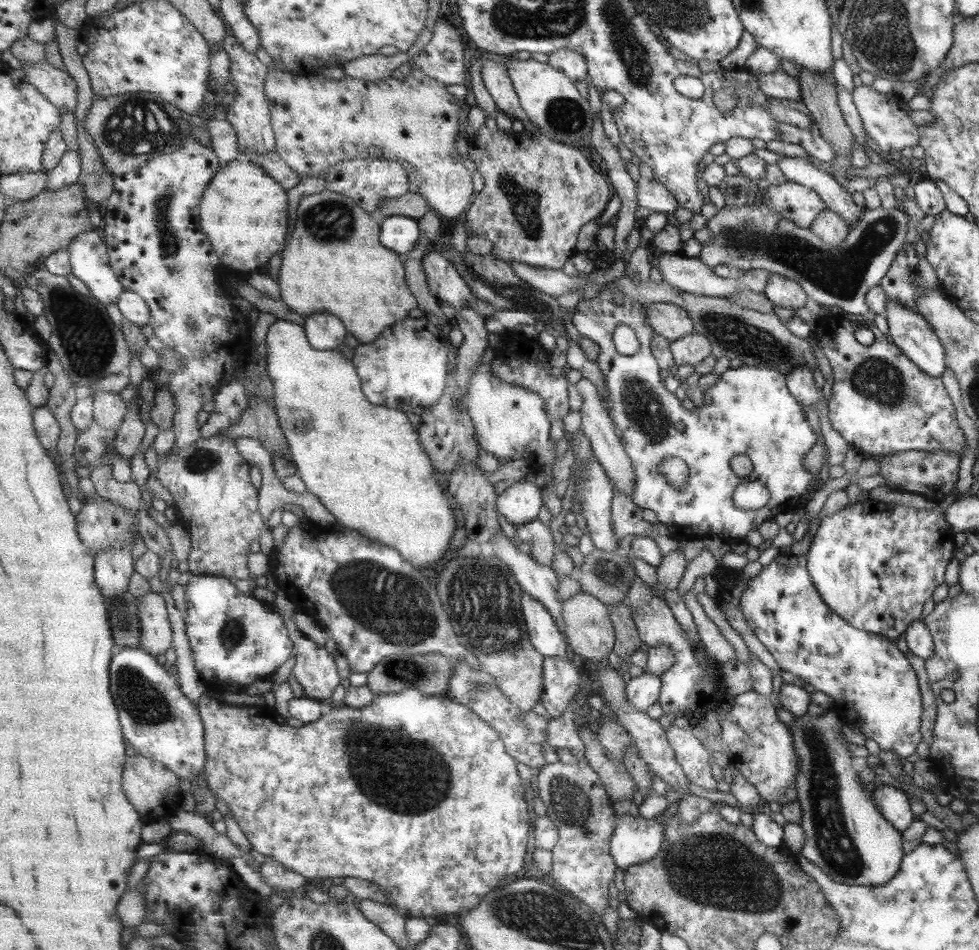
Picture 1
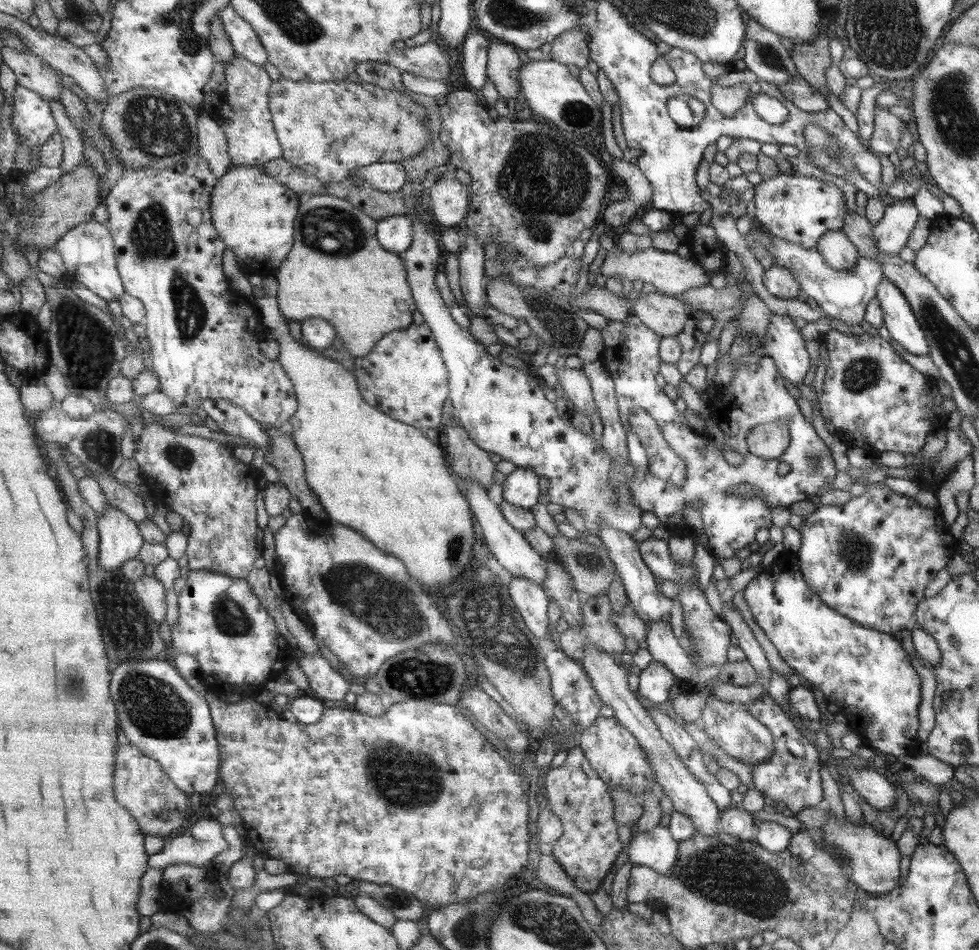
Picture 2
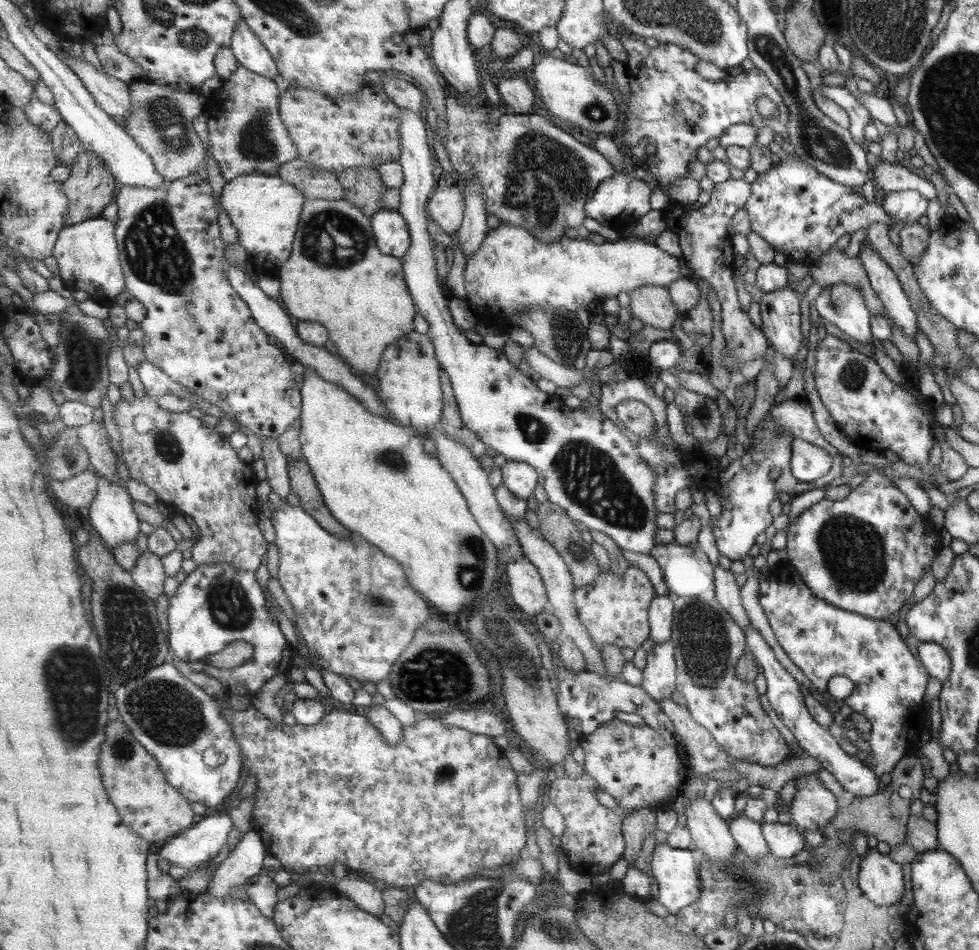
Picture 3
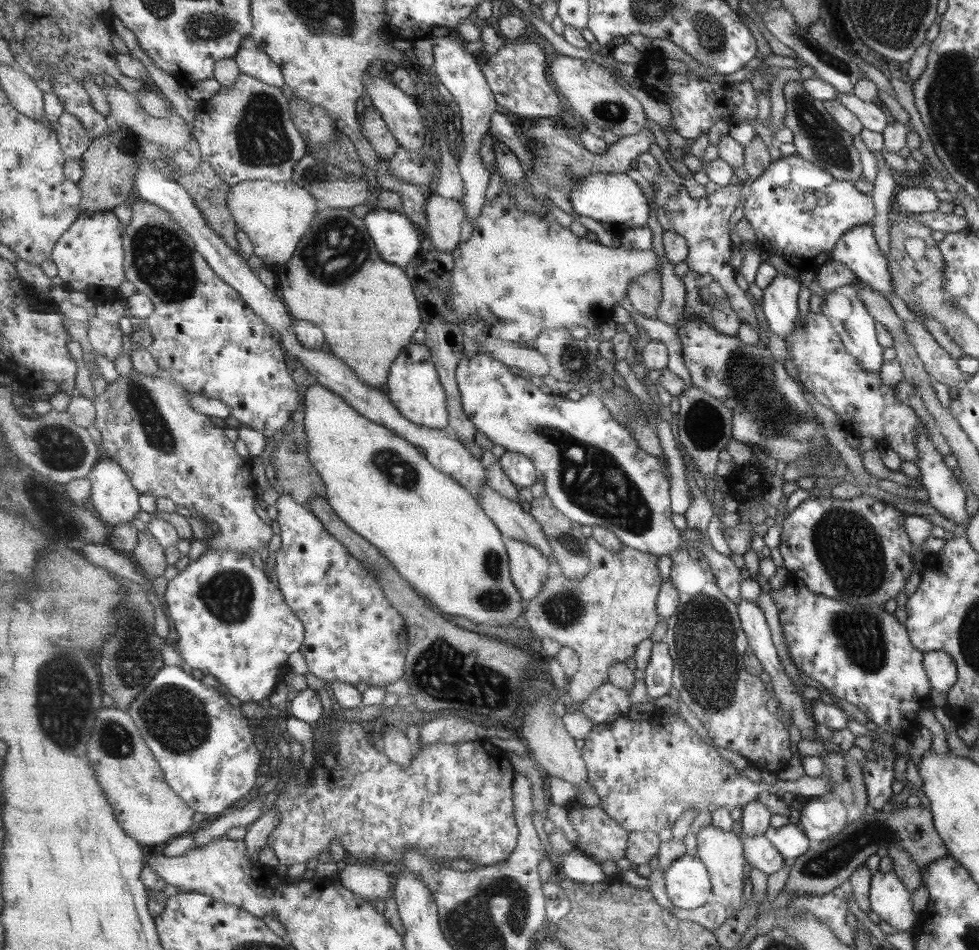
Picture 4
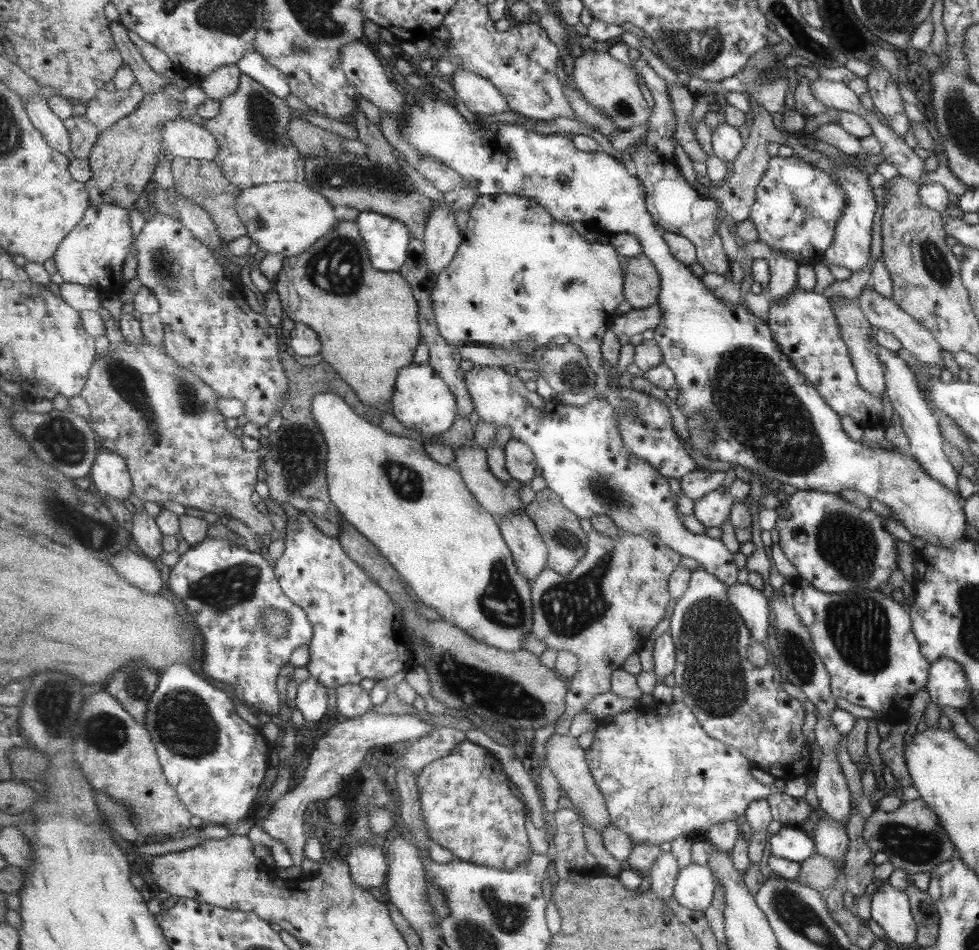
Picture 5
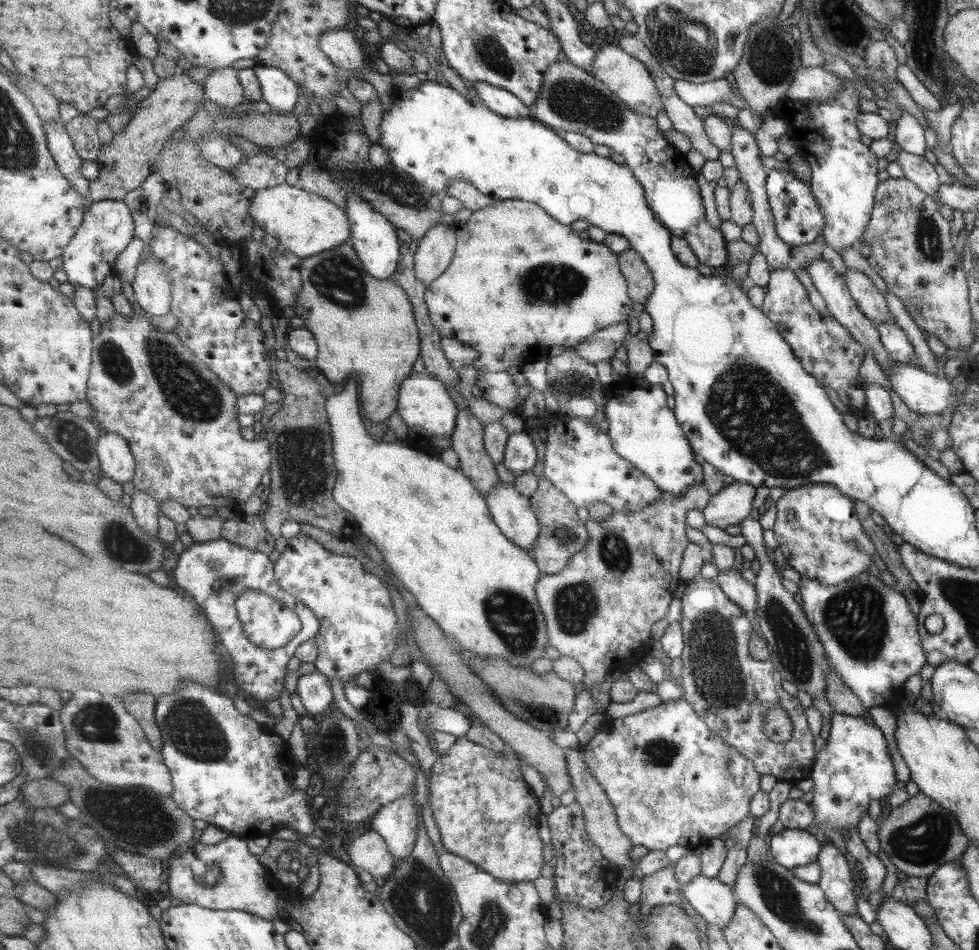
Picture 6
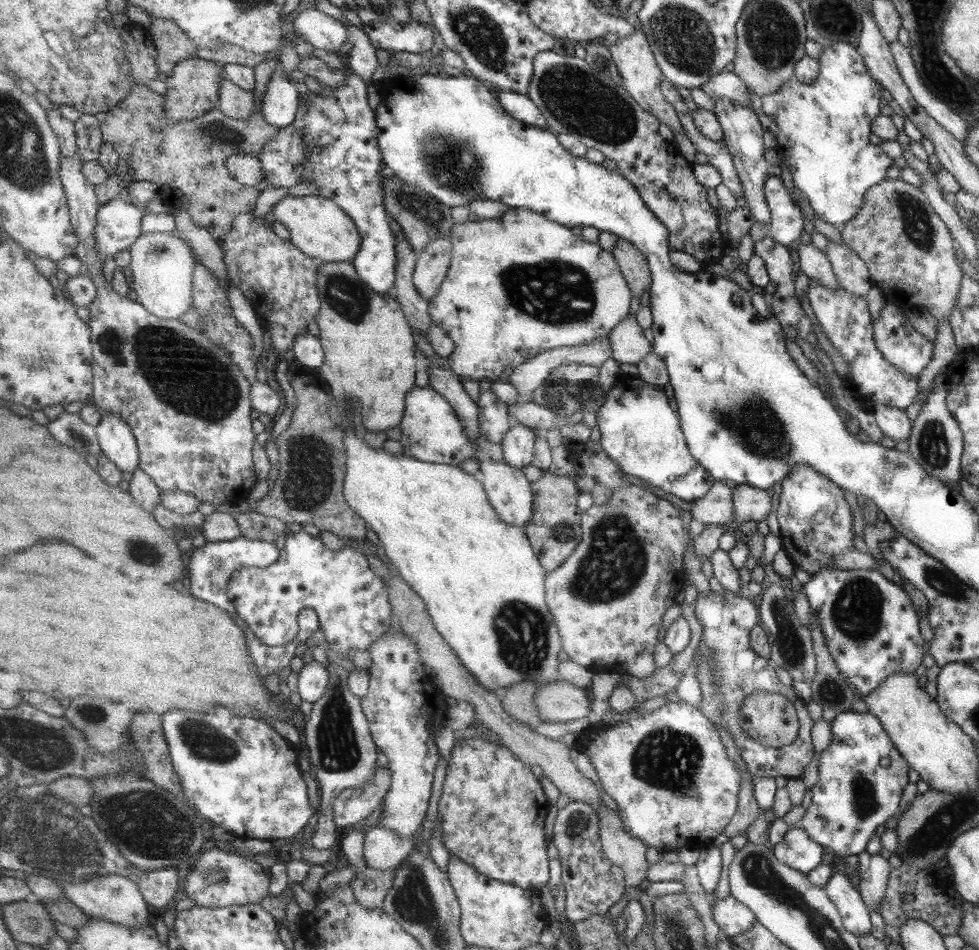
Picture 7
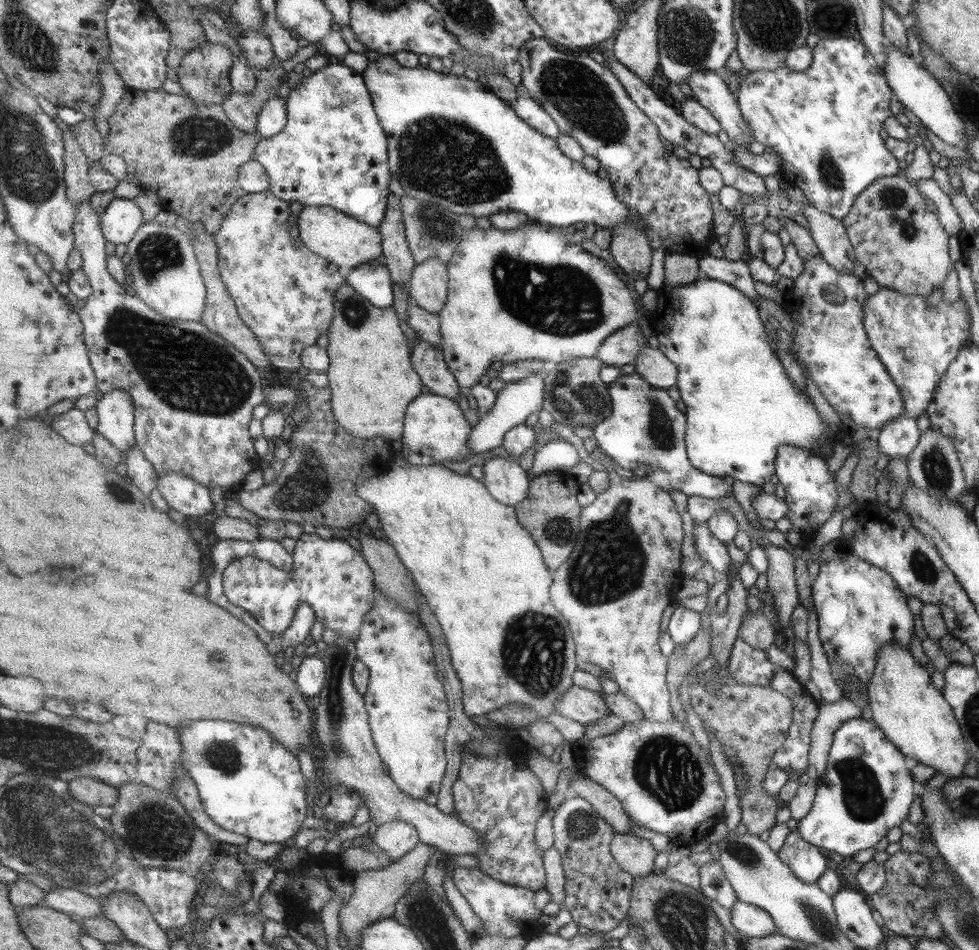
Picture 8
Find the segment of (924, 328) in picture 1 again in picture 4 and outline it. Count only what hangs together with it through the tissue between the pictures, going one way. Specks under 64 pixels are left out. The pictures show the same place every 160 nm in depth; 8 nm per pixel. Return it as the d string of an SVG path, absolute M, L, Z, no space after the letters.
M872 225L856 226L856 228L848 230L836 242L836 246L832 250L831 260L847 265L849 270L855 274L856 279L876 293L882 295L884 292L892 292L894 290L892 278L888 270L887 258L878 249L878 244L872 231Z

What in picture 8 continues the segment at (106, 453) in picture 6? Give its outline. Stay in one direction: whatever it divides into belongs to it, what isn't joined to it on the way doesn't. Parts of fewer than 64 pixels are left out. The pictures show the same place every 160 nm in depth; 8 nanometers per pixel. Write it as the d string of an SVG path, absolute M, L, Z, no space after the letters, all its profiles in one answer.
M116 390L109 394L103 394L95 407L100 414L100 425L97 431L111 442L115 448L118 448L126 458L128 452L138 446L138 440L136 439L135 405L131 395L126 390Z

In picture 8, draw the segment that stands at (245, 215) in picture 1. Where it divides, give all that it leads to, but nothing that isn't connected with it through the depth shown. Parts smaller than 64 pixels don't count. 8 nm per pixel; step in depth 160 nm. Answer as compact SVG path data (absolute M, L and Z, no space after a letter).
M305 206L298 216L300 239L315 254L329 259L335 266L346 266L353 270L357 266L384 260L382 234L379 228L369 226L360 219L351 218L348 214L332 206Z

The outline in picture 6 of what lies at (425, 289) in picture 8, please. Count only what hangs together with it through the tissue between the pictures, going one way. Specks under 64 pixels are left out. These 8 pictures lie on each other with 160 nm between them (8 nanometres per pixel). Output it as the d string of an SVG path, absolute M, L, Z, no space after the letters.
M449 221L439 222L419 241L420 247L416 252L416 275L417 278L429 286L437 277L444 272L452 262L455 253L455 233L449 228Z

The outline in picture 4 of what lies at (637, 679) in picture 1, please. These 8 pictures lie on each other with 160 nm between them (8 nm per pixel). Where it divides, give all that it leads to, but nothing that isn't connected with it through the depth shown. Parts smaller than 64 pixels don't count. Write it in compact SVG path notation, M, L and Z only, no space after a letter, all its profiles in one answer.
M663 642L653 643L647 666L644 668L643 685L648 694L647 702L654 698L667 695L671 688L673 660L668 654L668 647Z

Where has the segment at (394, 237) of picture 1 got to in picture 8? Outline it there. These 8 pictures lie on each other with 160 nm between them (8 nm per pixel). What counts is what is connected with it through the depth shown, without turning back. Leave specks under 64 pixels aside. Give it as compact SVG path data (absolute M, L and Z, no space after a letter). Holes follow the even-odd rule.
M333 60L329 67L302 78L286 101L288 123L285 130L271 138L262 138L253 158L269 175L268 189L287 202L299 201L305 206L332 206L351 218L380 228L392 194L389 191L392 172L387 152L387 133L375 112L373 96L364 83L364 75L340 60ZM384 260L357 266L348 274L347 282L377 308L393 307L394 280Z

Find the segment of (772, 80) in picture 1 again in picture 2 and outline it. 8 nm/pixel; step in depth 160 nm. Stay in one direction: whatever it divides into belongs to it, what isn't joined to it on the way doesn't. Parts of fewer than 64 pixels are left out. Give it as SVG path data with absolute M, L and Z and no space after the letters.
M799 76L789 79L787 84L781 84L777 88L781 95L785 96L785 99L798 110L807 113L827 112L829 110L829 105L825 99L815 89L811 89L807 82Z

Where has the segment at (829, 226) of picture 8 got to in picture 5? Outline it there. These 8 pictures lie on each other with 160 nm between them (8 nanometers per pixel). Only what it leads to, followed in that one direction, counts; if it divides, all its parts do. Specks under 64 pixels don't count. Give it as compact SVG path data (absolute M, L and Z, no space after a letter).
M866 285L860 295L855 298L855 304L859 306L859 310L863 312L874 330L883 329L890 332L915 360L936 366L941 371L944 369L943 361L941 361L941 345L933 338L931 332L902 312L890 299L877 294L870 286Z

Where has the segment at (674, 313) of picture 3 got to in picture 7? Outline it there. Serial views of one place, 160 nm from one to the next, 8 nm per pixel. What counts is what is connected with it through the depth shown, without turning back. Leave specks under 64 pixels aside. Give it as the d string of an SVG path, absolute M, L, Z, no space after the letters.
M619 238L611 253L615 256L633 296L640 296L649 288L649 269L647 259L632 243Z

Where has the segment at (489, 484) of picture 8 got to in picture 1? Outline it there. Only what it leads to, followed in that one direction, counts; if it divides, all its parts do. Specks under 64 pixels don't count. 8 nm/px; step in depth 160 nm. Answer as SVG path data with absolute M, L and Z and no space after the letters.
M522 592L520 606L524 613L525 626L529 629L529 643L544 657L567 658L571 661L571 653L564 636L557 630L552 615L545 607Z

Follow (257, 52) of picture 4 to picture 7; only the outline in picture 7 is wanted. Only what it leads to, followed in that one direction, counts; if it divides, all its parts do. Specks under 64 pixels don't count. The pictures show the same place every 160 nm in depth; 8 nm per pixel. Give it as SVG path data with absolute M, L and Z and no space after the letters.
M273 73L264 95L264 118L281 129L295 122L301 102L296 82L289 79L283 73Z

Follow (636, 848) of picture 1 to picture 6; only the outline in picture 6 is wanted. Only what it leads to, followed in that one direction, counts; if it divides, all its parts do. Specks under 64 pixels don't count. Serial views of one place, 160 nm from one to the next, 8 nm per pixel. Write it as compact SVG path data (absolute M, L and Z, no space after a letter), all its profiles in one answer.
M694 876L680 887L680 893L699 916L719 928L727 924L736 907L733 889L715 877Z

